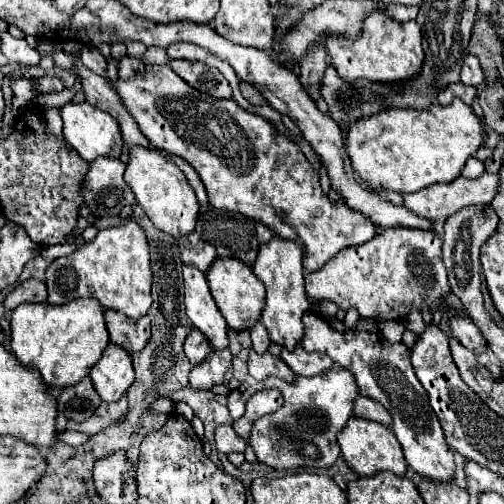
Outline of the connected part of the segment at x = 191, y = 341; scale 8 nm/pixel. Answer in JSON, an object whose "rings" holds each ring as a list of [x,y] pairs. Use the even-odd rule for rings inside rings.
{"rings":[[[192,329],[188,333],[188,337],[186,337],[184,353],[186,353],[186,357],[190,359],[192,365],[198,365],[198,363],[202,363],[212,353],[212,345],[198,329]]]}

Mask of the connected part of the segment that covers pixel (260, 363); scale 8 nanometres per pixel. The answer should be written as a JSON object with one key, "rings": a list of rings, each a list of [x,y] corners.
{"rings":[[[250,351],[248,369],[250,369],[250,375],[252,375],[254,379],[258,379],[258,381],[268,379],[270,375],[274,375],[274,377],[278,377],[278,379],[284,379],[286,383],[294,383],[294,381],[296,381],[296,375],[290,371],[290,367],[288,367],[282,359],[276,359],[276,357],[270,355],[270,353],[258,355],[258,353]]]}

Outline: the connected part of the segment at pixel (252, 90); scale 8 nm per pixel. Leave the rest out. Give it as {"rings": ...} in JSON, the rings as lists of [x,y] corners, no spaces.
{"rings":[[[240,81],[240,91],[252,105],[266,105],[266,99],[262,97],[262,93],[254,85],[250,85],[246,81]]]}

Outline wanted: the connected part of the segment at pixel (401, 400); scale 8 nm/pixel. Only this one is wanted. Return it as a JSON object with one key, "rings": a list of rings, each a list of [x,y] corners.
{"rings":[[[306,313],[302,321],[306,327],[306,337],[302,341],[302,347],[306,351],[326,353],[332,357],[334,363],[352,371],[352,375],[356,377],[360,395],[382,403],[392,413],[392,419],[394,419],[392,431],[396,433],[404,449],[406,463],[424,479],[438,481],[438,483],[452,481],[456,473],[454,455],[444,439],[440,421],[428,403],[428,393],[414,373],[408,347],[404,343],[390,343],[380,333],[376,341],[372,341],[374,335],[370,333],[354,333],[354,331],[338,333],[326,321],[322,321],[320,317],[312,313]]]}

